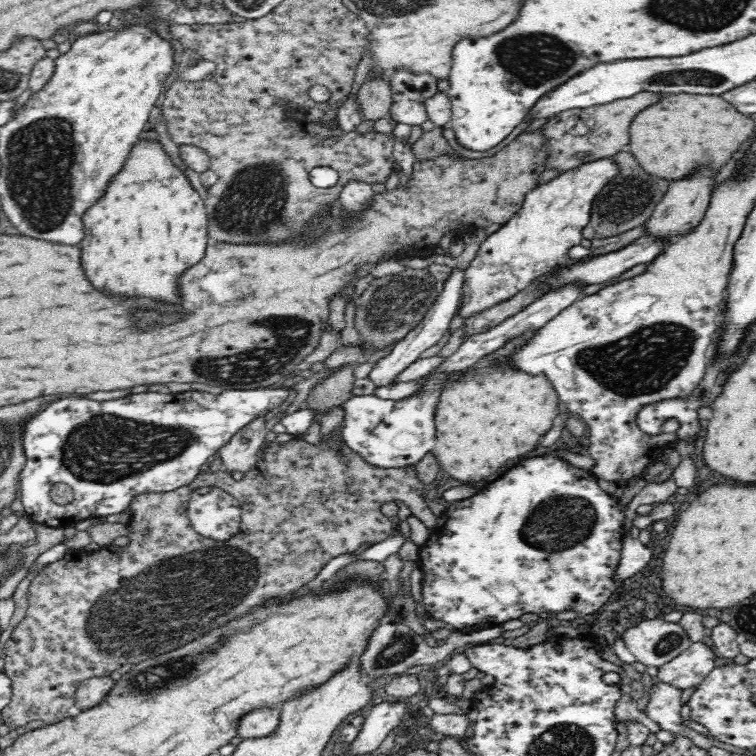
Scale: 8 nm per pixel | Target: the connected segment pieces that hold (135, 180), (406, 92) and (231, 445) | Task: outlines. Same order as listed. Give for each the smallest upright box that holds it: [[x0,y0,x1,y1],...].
[[80,140,209,306],[387,70,439,126],[218,415,267,473]]

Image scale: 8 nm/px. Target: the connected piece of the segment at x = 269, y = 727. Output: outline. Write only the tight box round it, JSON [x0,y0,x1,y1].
[238,709,281,739]

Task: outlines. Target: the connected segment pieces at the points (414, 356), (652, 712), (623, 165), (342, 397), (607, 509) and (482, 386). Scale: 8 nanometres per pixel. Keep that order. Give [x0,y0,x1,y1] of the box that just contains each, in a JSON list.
[[369,266,465,386],[643,682,713,750],[590,150,670,240],[306,364,355,411],[419,449,632,633],[434,332,558,480]]

